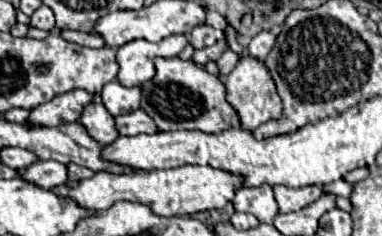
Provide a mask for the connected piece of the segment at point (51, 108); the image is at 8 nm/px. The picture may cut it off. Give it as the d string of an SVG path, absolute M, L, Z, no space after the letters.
M67 92L63 96L55 96L47 104L39 104L33 108L27 118L27 126L59 126L67 122L75 122L81 116L81 110L91 102L89 92Z

